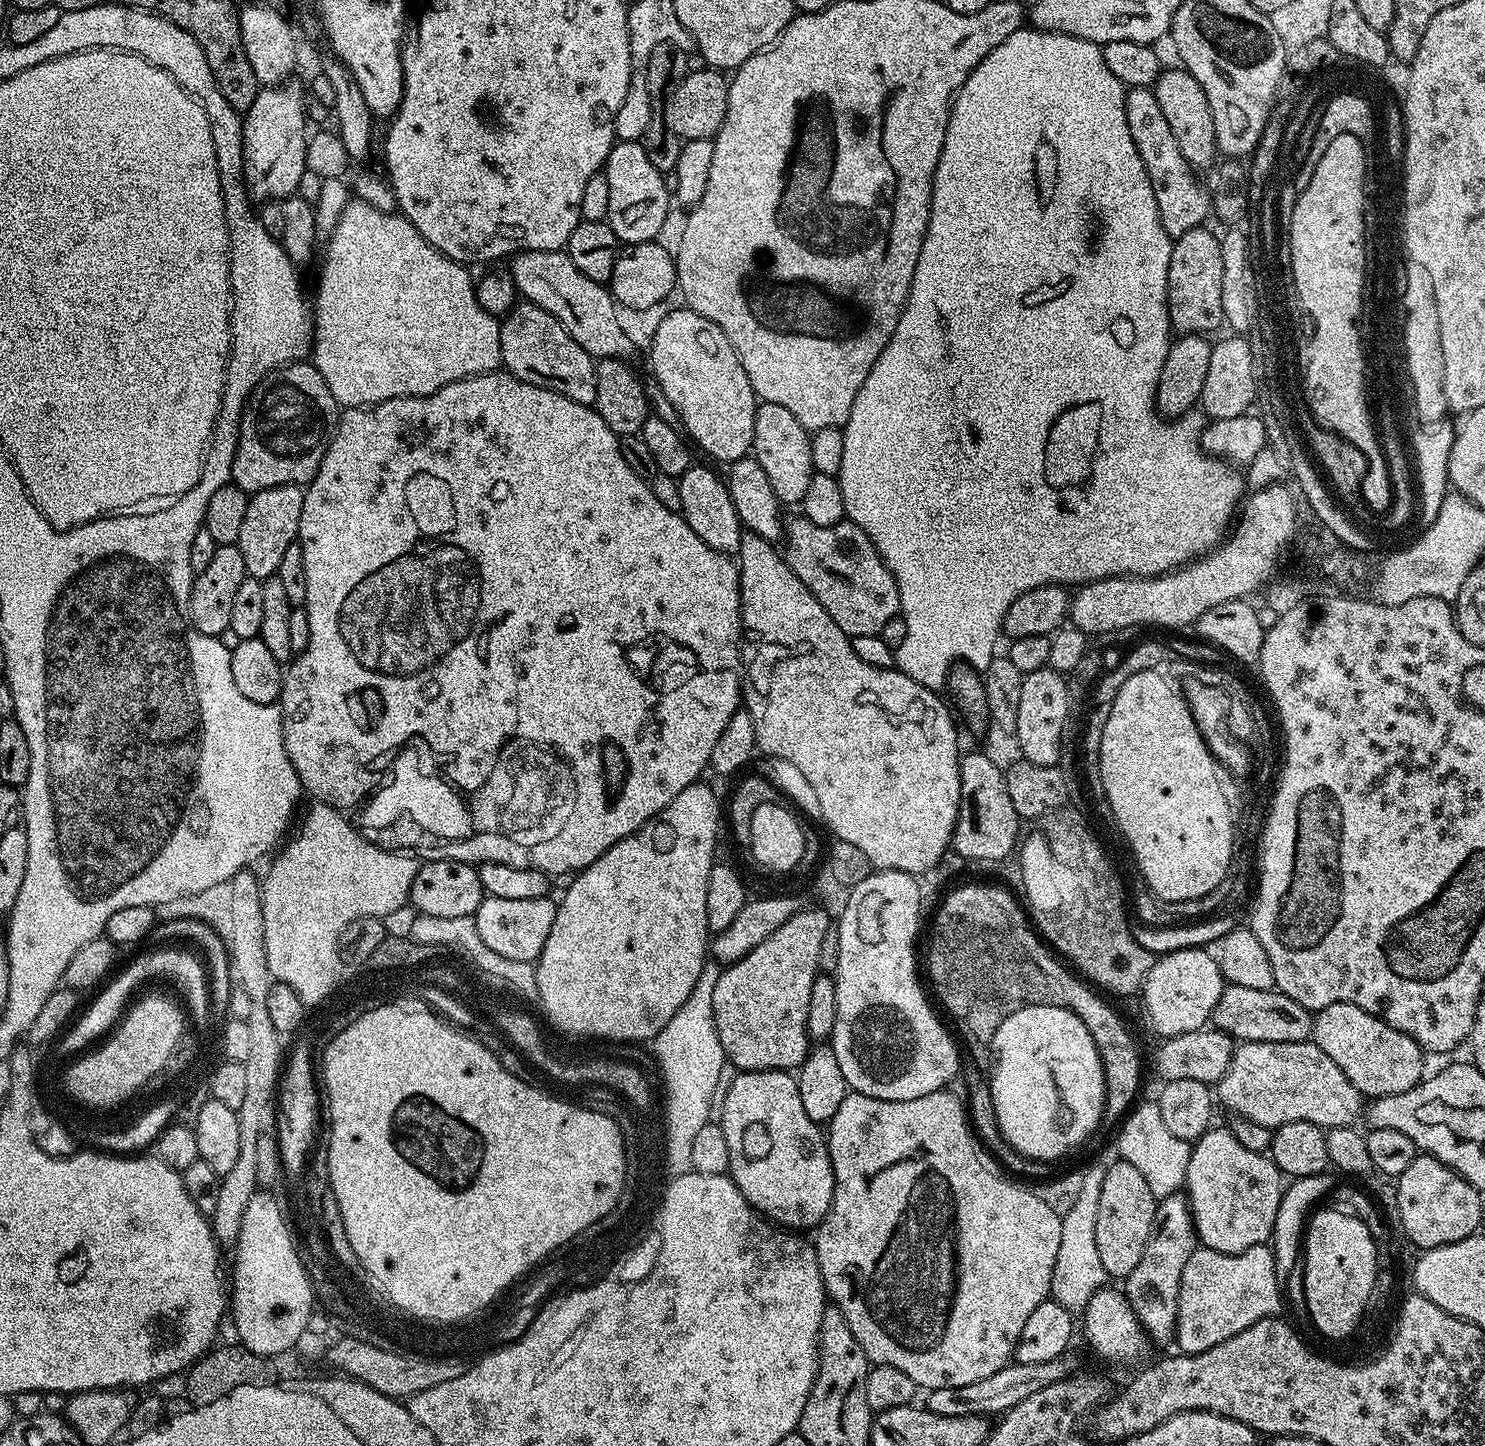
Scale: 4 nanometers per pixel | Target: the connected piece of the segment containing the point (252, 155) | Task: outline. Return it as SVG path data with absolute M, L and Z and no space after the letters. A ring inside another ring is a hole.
M289 78L283 84L261 87L250 110L243 113L244 184L253 201L283 202L297 195L302 174L308 171L308 136L304 132L305 92L305 85L303 88L296 78Z

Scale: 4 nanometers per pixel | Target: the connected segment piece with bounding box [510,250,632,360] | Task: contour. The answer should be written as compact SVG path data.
M567 251L517 252L511 257L510 263L510 275L516 283L517 293L527 303L536 304L554 318L558 318L558 322L562 322L570 338L574 338L574 342L578 342L582 350L600 360L628 358L632 352L632 340L620 325L621 313L611 291L605 285L586 278L582 270L574 266Z

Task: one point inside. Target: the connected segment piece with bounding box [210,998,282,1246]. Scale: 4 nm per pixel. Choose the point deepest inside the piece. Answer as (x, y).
(263, 1064)

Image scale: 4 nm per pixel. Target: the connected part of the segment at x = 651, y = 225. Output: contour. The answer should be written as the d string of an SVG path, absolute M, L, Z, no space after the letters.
M621 140L613 144L602 171L610 182L610 206L606 222L614 230L617 241L625 245L655 241L668 220L670 195L663 185L663 172L654 170L650 158L646 158L643 143Z

